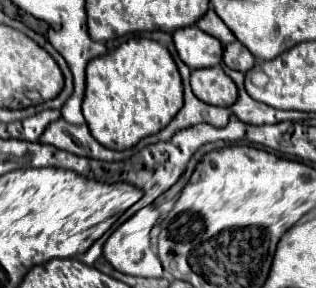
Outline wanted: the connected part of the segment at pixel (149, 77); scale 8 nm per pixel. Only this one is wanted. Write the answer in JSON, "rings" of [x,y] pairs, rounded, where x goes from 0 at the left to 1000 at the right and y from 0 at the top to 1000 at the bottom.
{"rings":[[[472,132],[402,139],[370,174],[288,208],[275,229],[275,313],[263,347],[263,403],[282,431],[294,479],[351,521],[408,521],[446,479],[516,451],[516,438],[528,438],[528,424],[554,410],[566,368],[579,368],[579,285],[560,222],[541,201],[535,174],[491,139]]]}

